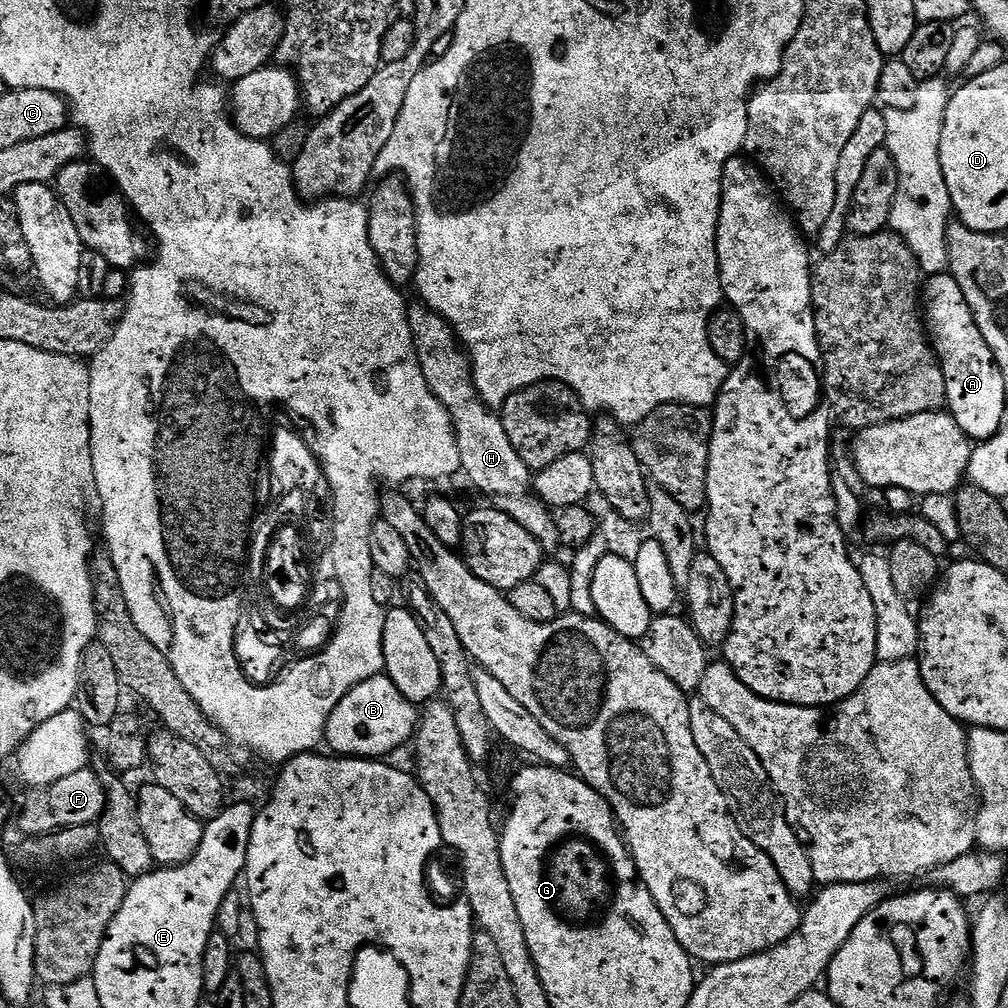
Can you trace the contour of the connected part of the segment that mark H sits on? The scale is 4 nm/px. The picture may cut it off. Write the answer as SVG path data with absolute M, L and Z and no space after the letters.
M423 302L409 303L408 321L410 322L410 334L414 338L414 350L418 354L418 362L422 366L422 374L432 388L432 393L443 402L446 410L452 415L452 425L458 438L458 454L463 475L468 475L469 482L478 491L492 496L491 503L495 507L501 508L506 514L510 514L510 518L514 518L514 522L518 522L518 526L526 526L526 530L530 530L530 534L534 534L534 538L538 538L545 553L552 554L555 548L561 547L553 513L532 491L533 469L528 468L526 462L522 462L522 458L518 458L518 450L514 450L514 442L510 442L510 438L506 434L506 426L500 420L500 412L489 408L487 402L478 394L472 377L472 362L468 359L468 353L464 351L456 332L452 329L451 324L446 322L446 318L439 316L433 308Z

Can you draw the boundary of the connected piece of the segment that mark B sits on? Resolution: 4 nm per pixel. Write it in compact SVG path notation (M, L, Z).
M374 674L368 680L359 681L354 690L334 706L334 710L328 719L326 729L326 744L329 744L333 753L341 756L354 756L357 758L388 758L391 752L396 752L404 743L411 741L416 735L418 727L418 708L412 704L398 690L398 686L387 674Z

